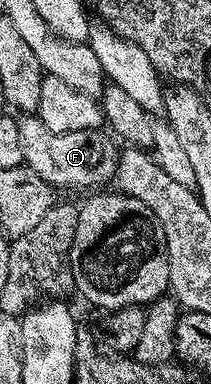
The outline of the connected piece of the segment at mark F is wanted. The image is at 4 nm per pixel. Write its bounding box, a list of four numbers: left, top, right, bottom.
[17,114,120,188]

